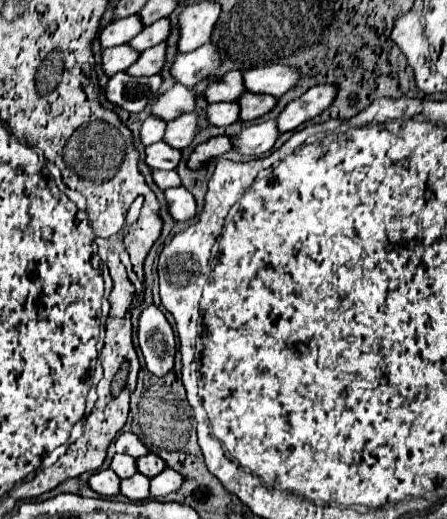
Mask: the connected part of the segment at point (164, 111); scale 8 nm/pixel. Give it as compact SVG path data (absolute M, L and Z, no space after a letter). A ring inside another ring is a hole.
M174 84L172 90L164 92L152 106L152 114L162 120L174 120L186 112L192 112L196 108L196 98L192 88L186 88L182 84Z

